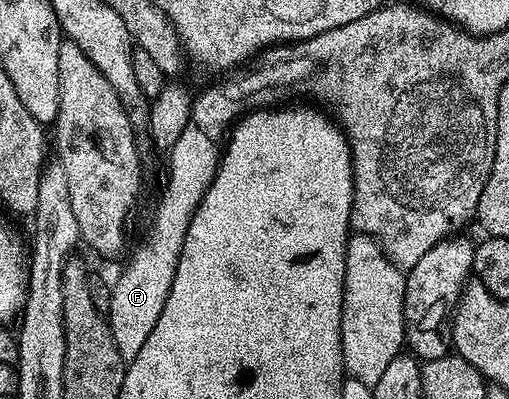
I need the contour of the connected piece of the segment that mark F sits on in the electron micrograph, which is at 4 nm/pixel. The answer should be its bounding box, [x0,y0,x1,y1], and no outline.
[106,123,220,363]

